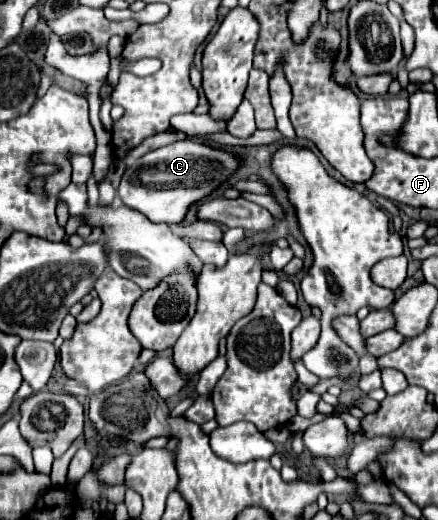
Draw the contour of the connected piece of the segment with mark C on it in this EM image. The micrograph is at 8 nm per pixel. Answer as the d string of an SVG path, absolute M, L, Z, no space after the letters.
M186 138L164 148L152 150L140 160L132 162L120 180L118 194L128 208L140 210L152 222L178 224L182 222L190 204L196 204L208 194L212 194L220 186L220 182L224 182L236 168L236 156L222 150L214 150L198 140Z

